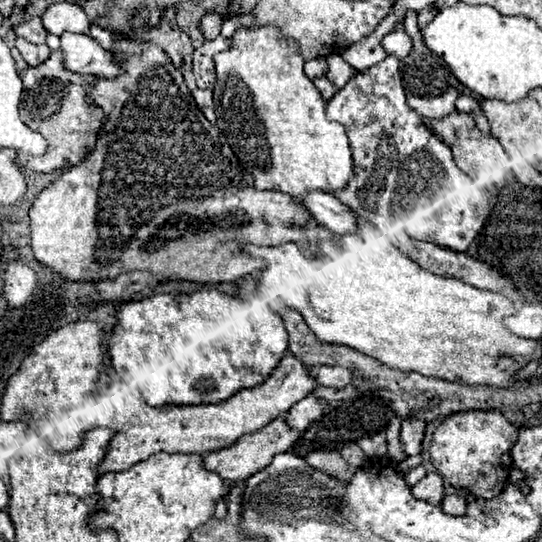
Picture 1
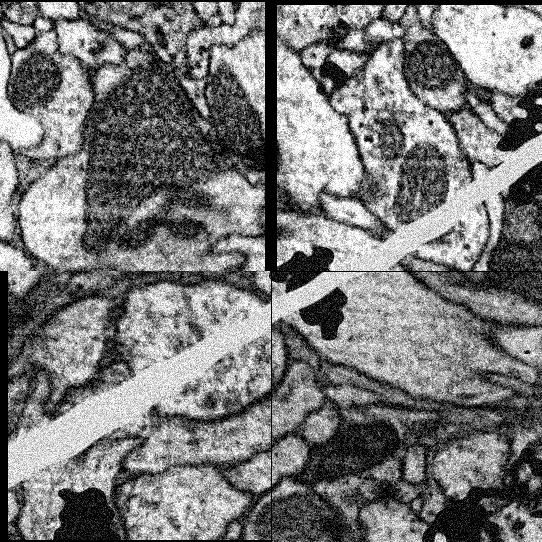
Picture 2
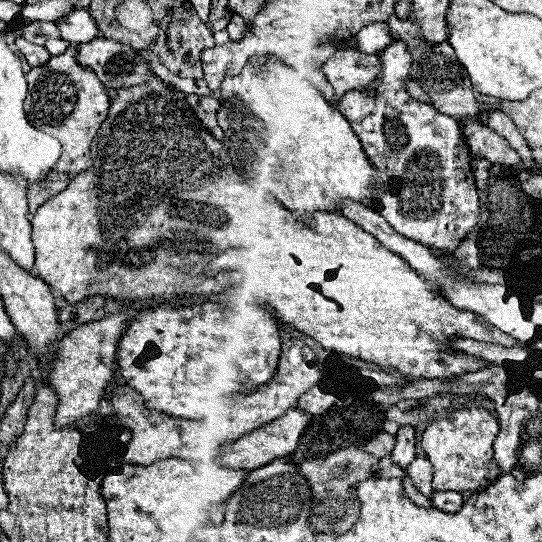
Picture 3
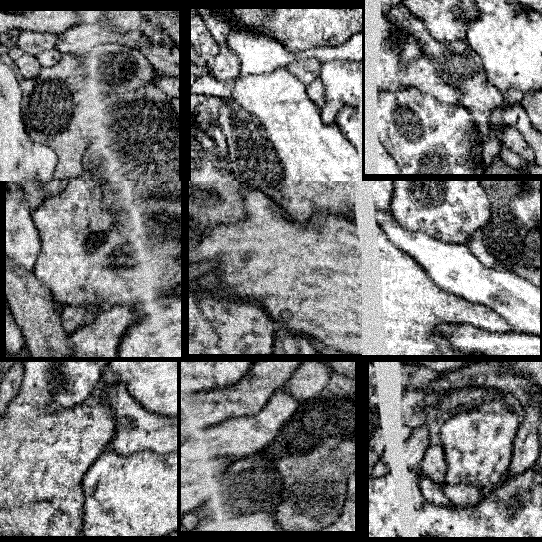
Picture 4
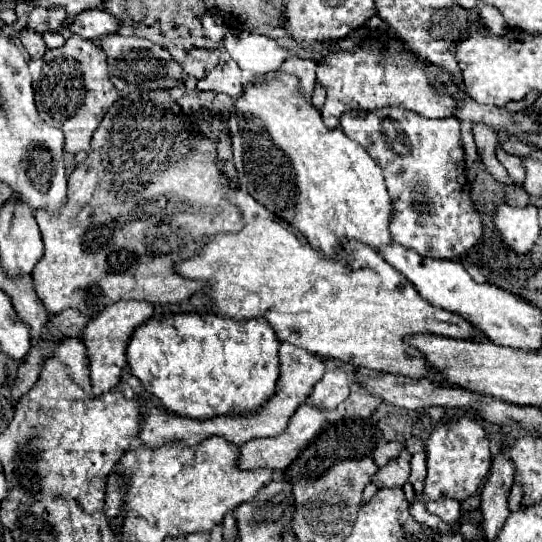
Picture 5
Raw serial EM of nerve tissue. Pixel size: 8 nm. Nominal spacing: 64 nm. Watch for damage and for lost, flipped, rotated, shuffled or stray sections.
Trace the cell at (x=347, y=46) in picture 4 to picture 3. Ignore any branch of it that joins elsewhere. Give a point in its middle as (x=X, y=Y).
(x=376, y=37)

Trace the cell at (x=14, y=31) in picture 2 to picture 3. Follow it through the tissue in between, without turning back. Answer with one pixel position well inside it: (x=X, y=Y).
(x=36, y=55)

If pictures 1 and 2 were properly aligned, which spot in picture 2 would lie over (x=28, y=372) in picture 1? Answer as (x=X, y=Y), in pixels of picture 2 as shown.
(x=28, y=349)

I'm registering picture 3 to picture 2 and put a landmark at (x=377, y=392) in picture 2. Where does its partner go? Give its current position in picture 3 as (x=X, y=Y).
(x=369, y=369)

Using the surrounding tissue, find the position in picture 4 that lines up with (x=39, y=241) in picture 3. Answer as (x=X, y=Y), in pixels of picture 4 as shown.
(x=41, y=237)

